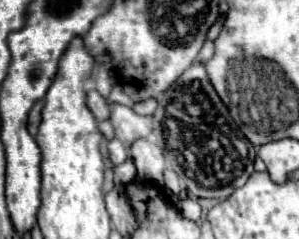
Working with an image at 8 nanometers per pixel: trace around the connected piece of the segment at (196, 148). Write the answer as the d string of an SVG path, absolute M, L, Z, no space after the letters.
M191 65L169 87L167 95L171 95L171 101L163 111L159 133L167 163L181 175L191 195L227 199L253 173L255 147L231 119L227 107L211 87L203 65Z

